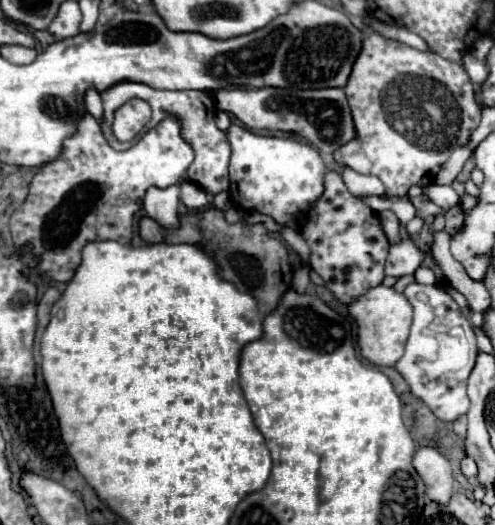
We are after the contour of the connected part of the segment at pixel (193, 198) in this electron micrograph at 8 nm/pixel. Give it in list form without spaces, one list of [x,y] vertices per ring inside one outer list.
[[[184,181],[180,185],[180,199],[190,209],[200,209],[200,207],[206,207],[208,205],[206,191],[202,187],[198,187],[196,183],[190,183],[190,181]]]

